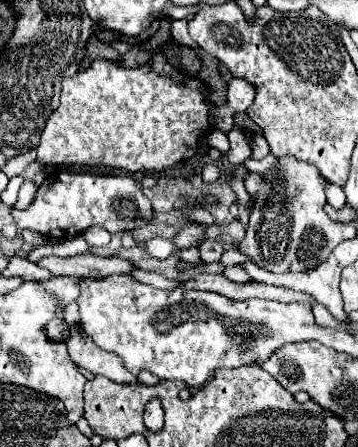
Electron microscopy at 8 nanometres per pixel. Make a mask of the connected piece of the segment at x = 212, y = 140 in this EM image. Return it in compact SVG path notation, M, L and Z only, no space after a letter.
M219 129L213 130L211 134L206 136L207 143L210 147L213 147L220 152L227 153L230 148L230 144L227 135Z

